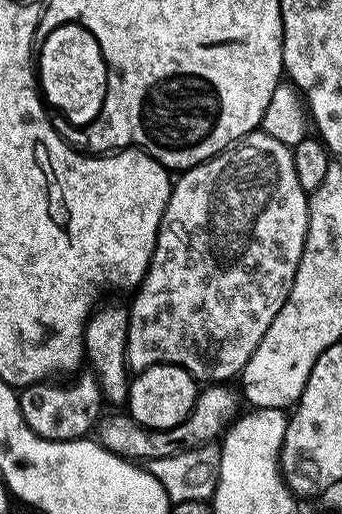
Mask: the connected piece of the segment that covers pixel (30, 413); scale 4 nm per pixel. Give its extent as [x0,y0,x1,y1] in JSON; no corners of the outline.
[19,373,106,441]

